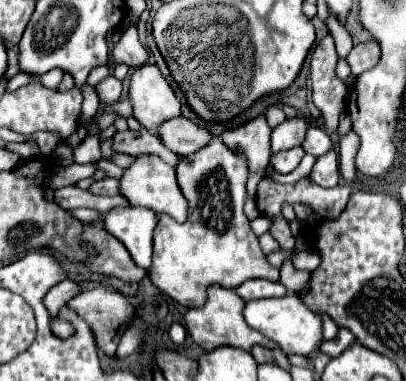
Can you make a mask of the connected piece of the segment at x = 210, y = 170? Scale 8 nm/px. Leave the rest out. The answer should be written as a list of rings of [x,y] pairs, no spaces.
[[[215,138],[205,150],[187,156],[187,162],[177,170],[179,186],[189,202],[189,220],[179,224],[173,218],[159,216],[149,276],[157,288],[185,308],[203,306],[207,288],[213,284],[235,290],[251,278],[279,280],[278,268],[267,262],[265,254],[261,256],[259,240],[243,212],[247,176],[247,158],[227,148],[221,138]]]

